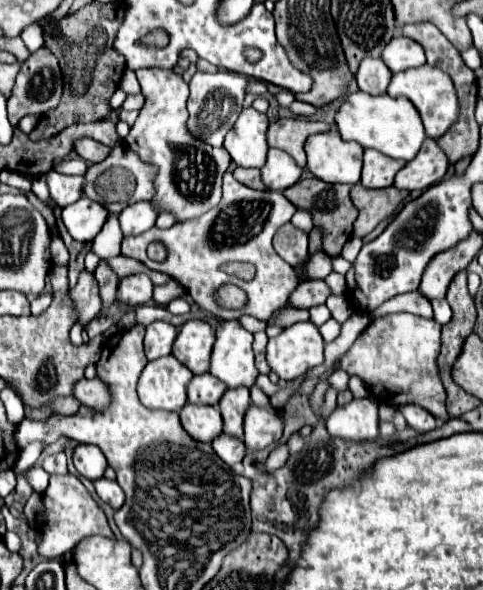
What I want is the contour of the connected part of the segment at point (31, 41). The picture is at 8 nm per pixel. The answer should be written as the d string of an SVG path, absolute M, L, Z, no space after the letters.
M37 23L27 26L20 34L20 37L30 53L37 51L44 45L43 30Z

